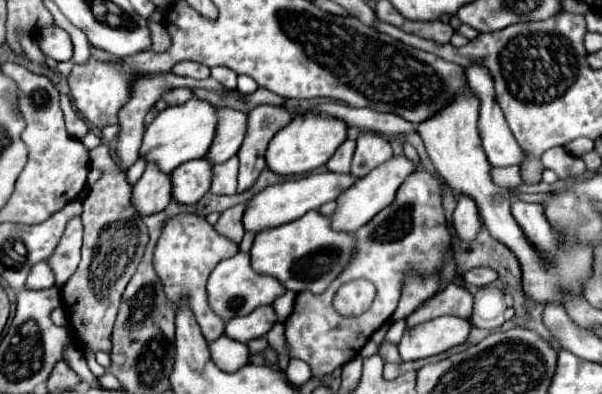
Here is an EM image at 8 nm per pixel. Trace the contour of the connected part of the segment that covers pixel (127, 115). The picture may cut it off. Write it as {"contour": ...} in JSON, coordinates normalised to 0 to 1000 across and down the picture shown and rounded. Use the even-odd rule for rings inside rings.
{"contour":[[[261,185],[261,190],[234,190],[234,195],[224,195],[221,211],[218,211],[218,246],[214,256],[201,272],[198,282],[198,322],[201,322],[201,338],[198,338],[198,363],[194,363],[194,393],[198,404],[204,409],[208,424],[218,424],[228,404],[231,404],[231,373],[234,373],[234,358],[238,358],[238,297],[244,292],[244,282],[257,266],[261,251],[267,251],[267,241],[281,226],[291,226],[291,221],[341,221],[341,226],[367,226],[367,211],[360,211],[354,195],[344,195],[344,201],[317,201],[317,195],[297,195],[291,185]]]}

